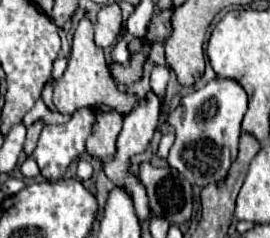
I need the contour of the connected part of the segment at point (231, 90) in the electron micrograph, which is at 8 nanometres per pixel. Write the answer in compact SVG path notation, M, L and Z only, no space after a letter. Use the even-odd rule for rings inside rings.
M214 78L200 90L184 96L180 106L168 118L176 132L176 142L166 158L168 164L178 168L188 180L192 180L192 186L198 188L224 180L238 154L240 124L246 108L246 90L232 78Z

